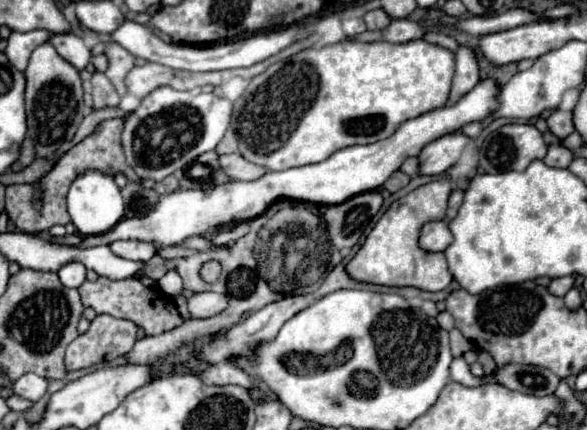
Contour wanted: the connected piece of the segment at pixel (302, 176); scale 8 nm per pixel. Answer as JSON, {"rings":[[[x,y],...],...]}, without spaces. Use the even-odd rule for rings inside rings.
{"rings":[[[493,79],[479,81],[475,89],[471,89],[465,97],[461,97],[453,107],[441,107],[429,111],[421,117],[405,121],[391,137],[371,143],[371,145],[353,145],[333,153],[329,159],[313,165],[293,167],[285,171],[267,171],[261,179],[255,181],[229,181],[211,189],[177,189],[167,195],[161,195],[155,207],[151,207],[145,215],[121,219],[111,231],[105,235],[92,235],[77,245],[81,249],[97,245],[109,245],[117,239],[135,239],[153,243],[155,249],[169,247],[169,245],[183,245],[185,239],[199,235],[213,235],[219,225],[251,221],[263,215],[273,201],[293,199],[293,201],[307,201],[317,205],[337,205],[353,195],[379,189],[391,173],[395,173],[407,157],[417,157],[419,151],[435,141],[441,135],[447,135],[459,129],[465,123],[481,121],[489,113],[493,113],[497,103],[497,83]]]}

